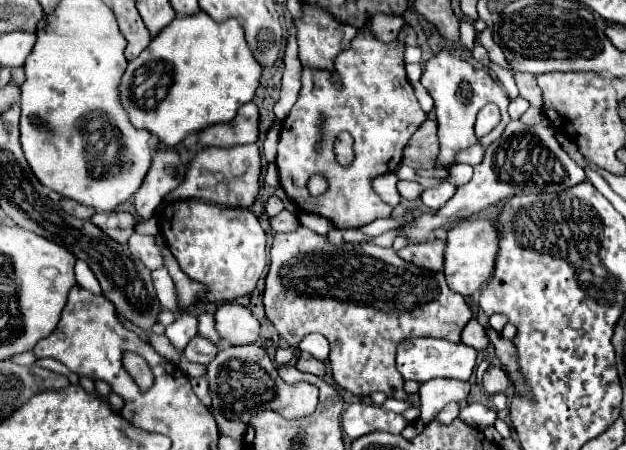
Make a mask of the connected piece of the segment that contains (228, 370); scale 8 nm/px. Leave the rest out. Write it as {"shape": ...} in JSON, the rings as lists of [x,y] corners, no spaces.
{"shape":[[[242,345],[242,347],[220,349],[218,355],[214,357],[214,361],[208,365],[208,381],[210,381],[212,409],[216,413],[224,415],[226,419],[234,419],[234,421],[242,421],[242,423],[248,423],[252,419],[252,415],[258,415],[260,411],[276,411],[288,419],[298,419],[298,417],[310,415],[318,403],[318,387],[308,381],[300,381],[294,385],[282,381],[274,363],[270,361],[264,347],[260,347],[260,345]]]}

